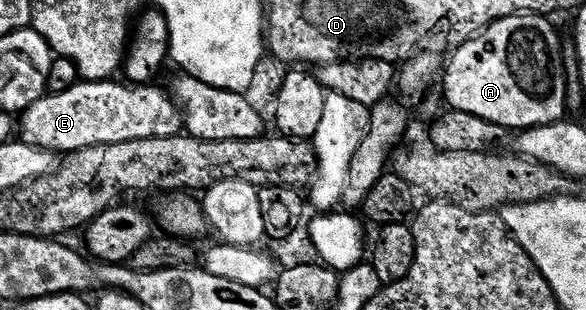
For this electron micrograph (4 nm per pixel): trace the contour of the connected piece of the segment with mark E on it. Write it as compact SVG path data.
M88 80L70 90L46 94L18 116L18 136L31 147L55 154L71 154L84 148L121 144L150 138L170 138L185 131L184 114L167 91L148 84L115 84L112 80Z

